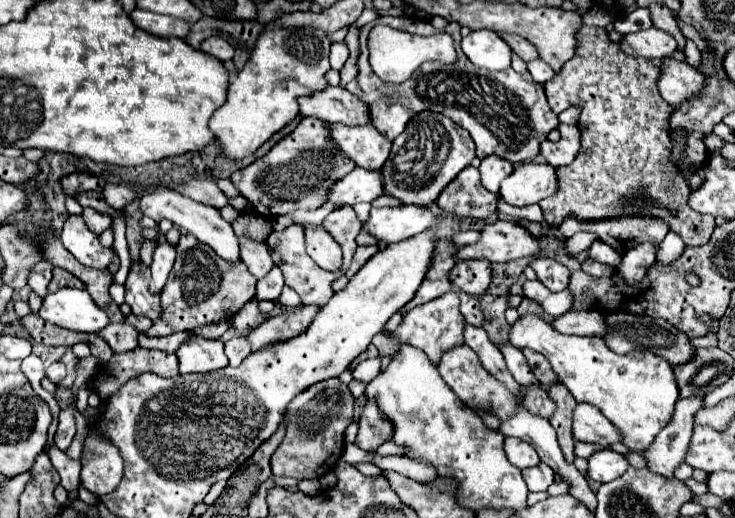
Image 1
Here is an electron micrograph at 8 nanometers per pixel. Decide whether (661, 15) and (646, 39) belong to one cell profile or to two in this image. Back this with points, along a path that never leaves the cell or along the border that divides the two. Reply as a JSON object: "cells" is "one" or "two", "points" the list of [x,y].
{"cells":"two","points":[[652,27],[658,28],[659,30],[664,30],[665,32],[672,34],[673,38],[675,38],[675,40],[677,41],[676,51]]}

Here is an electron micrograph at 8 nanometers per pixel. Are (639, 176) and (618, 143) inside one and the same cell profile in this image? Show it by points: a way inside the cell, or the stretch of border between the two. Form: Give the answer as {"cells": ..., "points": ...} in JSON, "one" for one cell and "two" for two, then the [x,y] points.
{"cells":"one","points":[[636,177]]}

